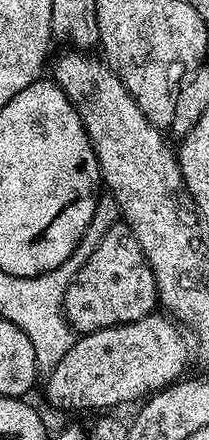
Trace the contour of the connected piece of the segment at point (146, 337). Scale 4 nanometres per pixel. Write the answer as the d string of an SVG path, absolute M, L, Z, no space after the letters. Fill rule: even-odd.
M154 312L122 326L112 326L103 328L99 332L80 335L67 352L67 356L63 356L63 360L59 360L59 364L55 364L55 368L48 371L46 378L49 379L45 382L46 400L57 410L109 412L117 408L113 406L148 399L149 395L164 390L166 386L172 386L186 373L184 370L189 358L191 362L190 343L186 335L184 333L181 335L177 329L179 329L178 323L172 317Z

